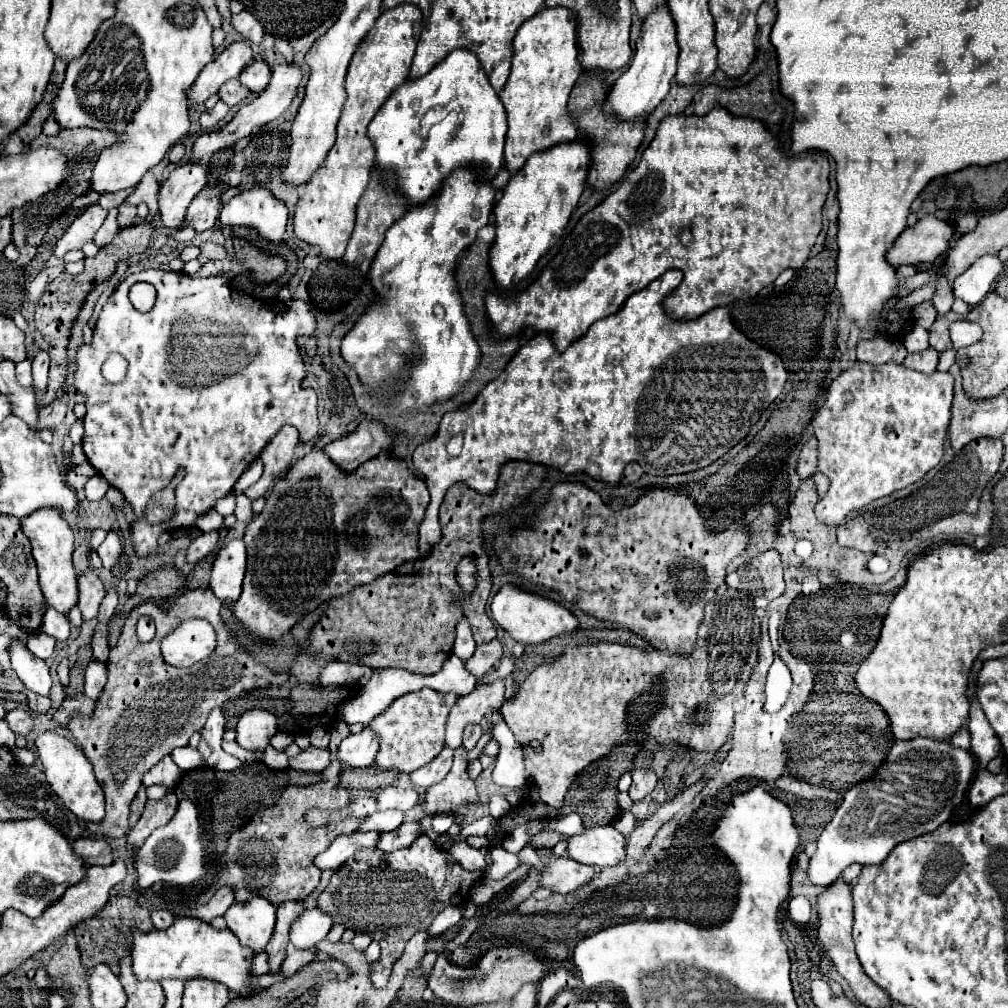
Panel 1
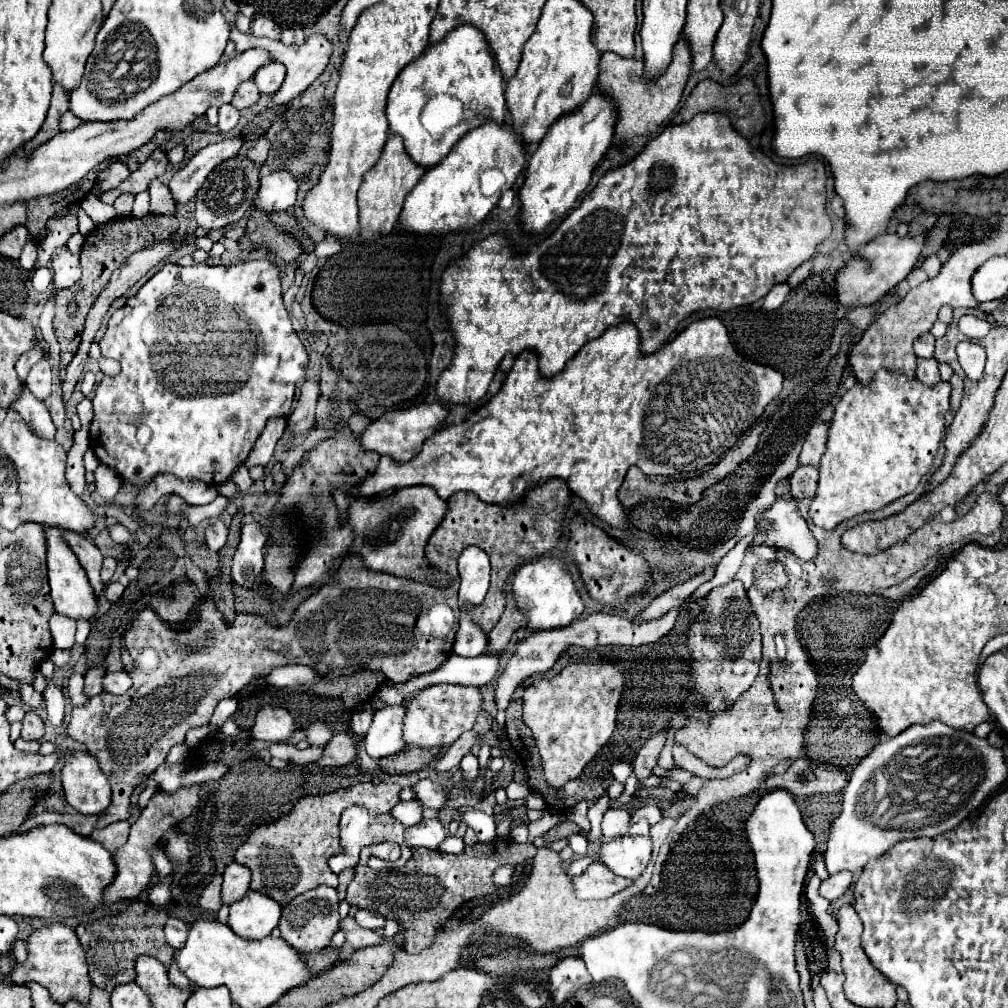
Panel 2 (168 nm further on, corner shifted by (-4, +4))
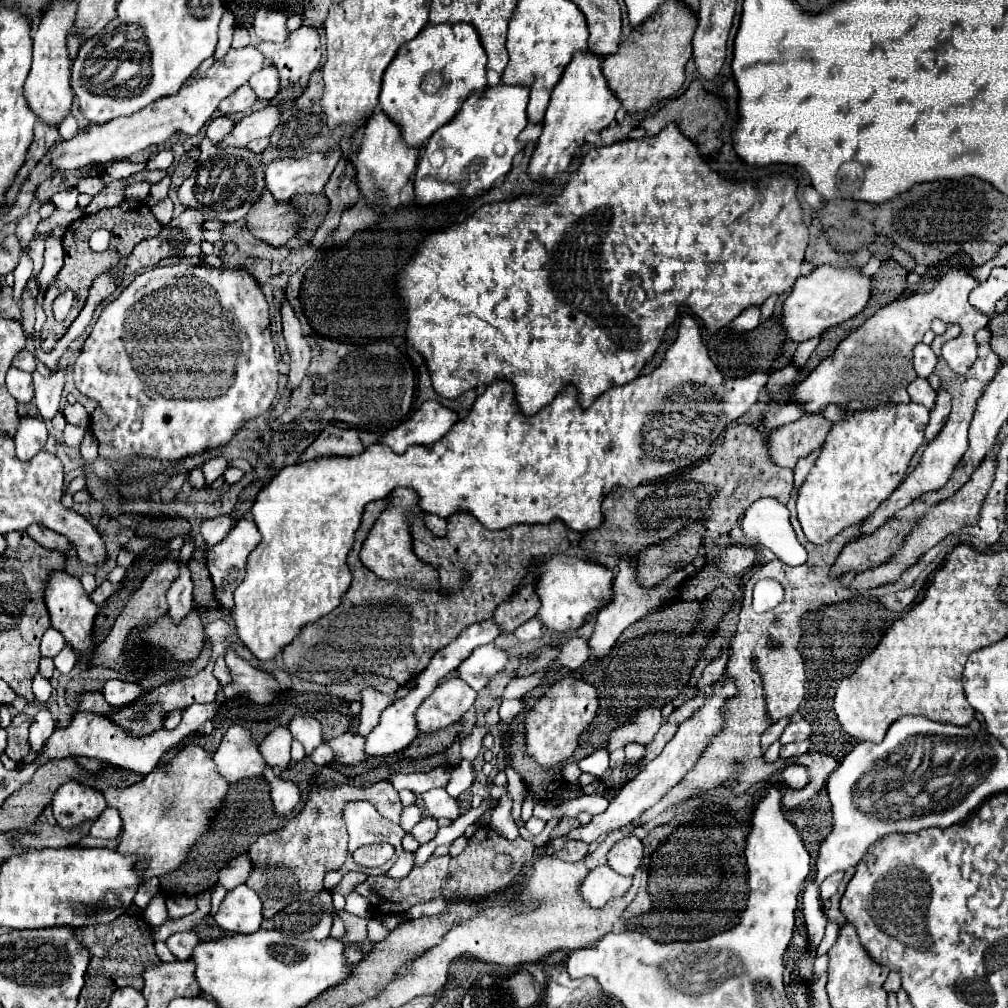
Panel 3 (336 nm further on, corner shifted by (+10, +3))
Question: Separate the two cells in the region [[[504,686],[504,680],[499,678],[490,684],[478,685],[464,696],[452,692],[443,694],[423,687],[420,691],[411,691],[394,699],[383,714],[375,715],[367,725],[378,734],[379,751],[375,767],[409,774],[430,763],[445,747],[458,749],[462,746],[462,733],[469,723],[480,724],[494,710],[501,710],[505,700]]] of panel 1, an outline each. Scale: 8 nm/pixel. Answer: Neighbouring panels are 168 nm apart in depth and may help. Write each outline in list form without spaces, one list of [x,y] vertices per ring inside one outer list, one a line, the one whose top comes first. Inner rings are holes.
[[[499,678],[490,684],[478,685],[472,692],[459,696],[445,723],[445,747],[458,749],[469,723],[480,724],[494,710],[501,710],[505,700],[505,682]]]
[[[427,687],[394,699],[383,714],[375,715],[367,725],[378,734],[379,751],[375,767],[409,774],[435,759],[445,748],[445,723],[458,699],[459,696],[452,692],[443,694]]]

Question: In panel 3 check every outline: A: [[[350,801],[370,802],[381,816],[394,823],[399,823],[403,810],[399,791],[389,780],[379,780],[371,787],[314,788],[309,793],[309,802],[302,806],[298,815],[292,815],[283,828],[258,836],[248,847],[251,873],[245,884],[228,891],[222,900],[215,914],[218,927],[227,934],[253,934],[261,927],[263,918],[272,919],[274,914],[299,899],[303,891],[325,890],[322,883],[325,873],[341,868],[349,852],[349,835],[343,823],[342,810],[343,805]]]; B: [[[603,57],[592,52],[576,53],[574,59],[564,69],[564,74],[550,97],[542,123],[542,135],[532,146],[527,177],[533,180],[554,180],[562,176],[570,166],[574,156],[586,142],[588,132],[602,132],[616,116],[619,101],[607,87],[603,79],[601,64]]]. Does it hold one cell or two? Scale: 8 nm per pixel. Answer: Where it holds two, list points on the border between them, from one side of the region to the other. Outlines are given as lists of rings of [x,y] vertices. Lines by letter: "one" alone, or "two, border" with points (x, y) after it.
A: two, border (244, 885), (247, 885), (261, 901), (263, 917)
B: one

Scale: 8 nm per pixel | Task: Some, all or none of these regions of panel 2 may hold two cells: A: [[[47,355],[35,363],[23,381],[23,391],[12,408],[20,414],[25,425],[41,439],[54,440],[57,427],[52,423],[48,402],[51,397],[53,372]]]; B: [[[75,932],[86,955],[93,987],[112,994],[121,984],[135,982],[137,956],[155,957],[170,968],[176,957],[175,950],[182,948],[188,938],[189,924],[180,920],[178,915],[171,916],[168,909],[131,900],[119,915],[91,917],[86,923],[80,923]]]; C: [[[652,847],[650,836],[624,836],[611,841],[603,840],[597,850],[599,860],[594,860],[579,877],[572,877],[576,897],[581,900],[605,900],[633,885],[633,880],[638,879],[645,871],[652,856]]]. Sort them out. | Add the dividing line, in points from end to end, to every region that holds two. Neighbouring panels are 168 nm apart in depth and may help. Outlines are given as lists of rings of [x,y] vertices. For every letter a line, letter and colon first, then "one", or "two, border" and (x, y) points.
A: two, border (23, 386), (38, 399), (45, 402)
B: two, border (170, 915), (164, 923), (163, 933), (165, 939), (175, 949)
C: two, border (599, 860), (617, 874), (633, 879)

